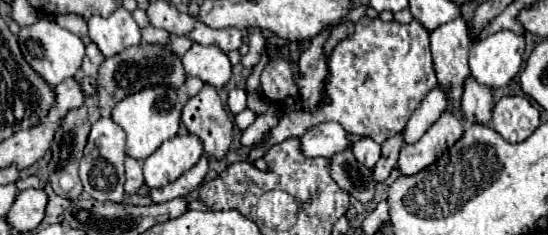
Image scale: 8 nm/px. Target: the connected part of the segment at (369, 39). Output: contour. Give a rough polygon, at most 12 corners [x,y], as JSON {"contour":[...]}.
{"contour":[[362,16],[328,58],[328,106],[320,122],[382,144],[438,86],[428,30]]}

